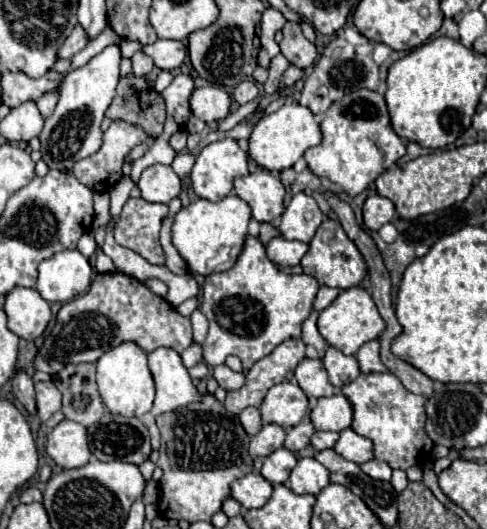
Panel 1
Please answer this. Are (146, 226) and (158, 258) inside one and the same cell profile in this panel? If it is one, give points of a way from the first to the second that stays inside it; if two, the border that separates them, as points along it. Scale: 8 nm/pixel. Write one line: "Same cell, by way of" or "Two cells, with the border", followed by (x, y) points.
Same cell, by way of (150, 244)

